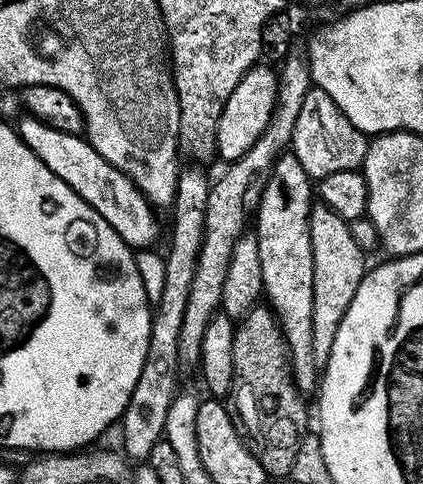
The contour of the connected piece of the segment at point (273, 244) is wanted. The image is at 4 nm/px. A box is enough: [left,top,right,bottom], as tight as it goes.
[255,152,319,395]

